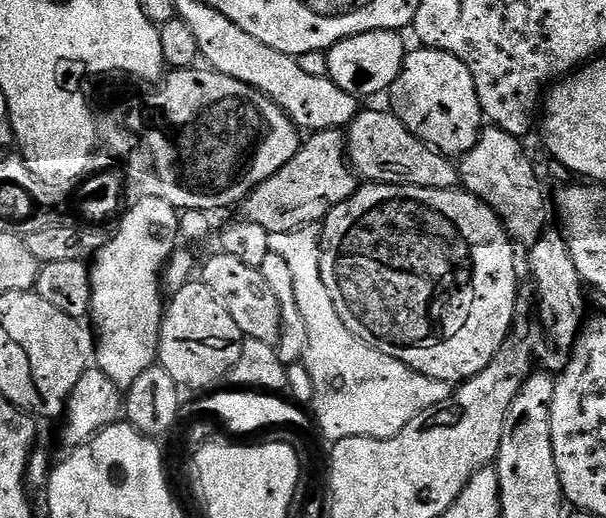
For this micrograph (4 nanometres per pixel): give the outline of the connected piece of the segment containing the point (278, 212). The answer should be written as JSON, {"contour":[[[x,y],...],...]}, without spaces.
{"contour":[[[340,129],[318,130],[301,143],[300,150],[275,176],[252,187],[245,198],[244,217],[270,234],[317,224],[333,207],[359,189],[359,178],[347,165],[347,138]]]}

